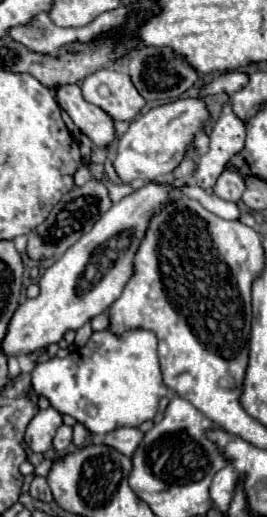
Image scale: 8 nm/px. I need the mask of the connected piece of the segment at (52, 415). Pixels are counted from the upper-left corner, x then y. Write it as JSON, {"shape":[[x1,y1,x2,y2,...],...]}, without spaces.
{"shape":[[52,406,46,410,38,410,32,422,26,428,26,444,34,452,46,452,52,446,52,438,62,424,62,414]]}

